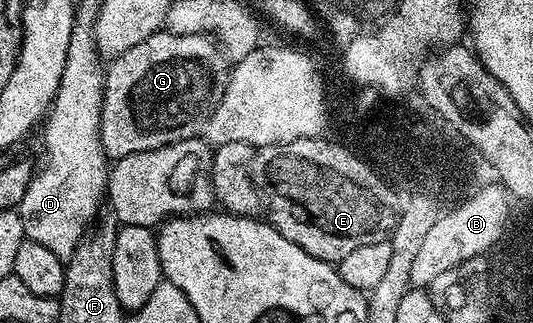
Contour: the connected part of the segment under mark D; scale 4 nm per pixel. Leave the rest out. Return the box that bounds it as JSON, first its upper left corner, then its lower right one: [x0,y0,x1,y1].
[17,26,109,258]

